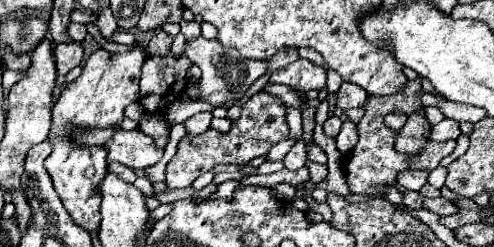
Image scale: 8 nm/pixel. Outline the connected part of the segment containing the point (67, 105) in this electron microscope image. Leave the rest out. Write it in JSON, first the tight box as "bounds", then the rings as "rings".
{"bounds":[45,45,145,231],"rings":[[[135,45],[129,53],[109,55],[105,49],[95,51],[85,63],[83,73],[77,81],[69,83],[69,87],[59,95],[53,105],[53,125],[49,133],[49,145],[53,145],[51,155],[45,159],[45,169],[49,171],[55,191],[59,193],[65,209],[73,217],[73,221],[85,231],[99,229],[99,203],[97,197],[97,181],[107,175],[107,153],[101,145],[97,147],[81,147],[73,141],[75,129],[119,129],[123,121],[123,111],[127,105],[139,101],[137,85],[141,79],[141,65],[145,59],[145,51],[141,45]]]}

